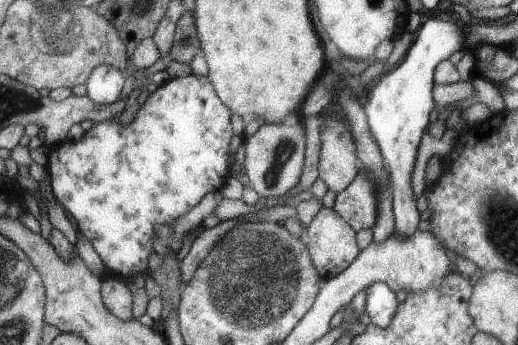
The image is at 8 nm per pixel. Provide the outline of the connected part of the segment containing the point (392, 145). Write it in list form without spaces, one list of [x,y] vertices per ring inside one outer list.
[[[429,19],[419,27],[415,33],[410,48],[398,62],[399,66],[391,68],[387,74],[383,75],[379,82],[367,94],[367,103],[364,106],[368,125],[372,132],[373,138],[377,141],[380,148],[390,187],[392,190],[392,209],[394,212],[394,232],[403,239],[409,238],[417,231],[417,224],[425,216],[417,211],[416,201],[411,189],[411,174],[417,158],[417,149],[427,126],[429,126],[429,114],[432,114],[433,106],[436,106],[435,99],[432,95],[434,81],[434,70],[437,64],[448,59],[451,54],[457,50],[464,50],[464,32],[455,21]]]

